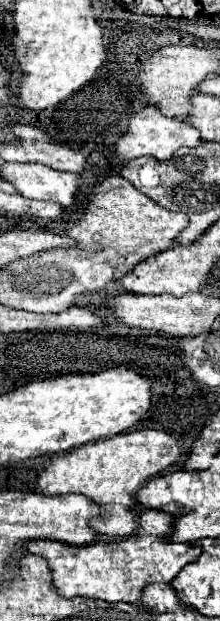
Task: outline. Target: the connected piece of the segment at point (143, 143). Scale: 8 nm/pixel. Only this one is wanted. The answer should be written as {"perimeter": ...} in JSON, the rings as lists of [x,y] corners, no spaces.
{"perimeter":[[[146,106],[142,112],[132,116],[128,132],[118,140],[114,150],[120,160],[132,160],[132,158],[140,158],[140,156],[154,156],[158,160],[168,160],[178,148],[200,146],[202,142],[204,140],[200,138],[198,130],[188,120],[168,118],[156,106]]]}

